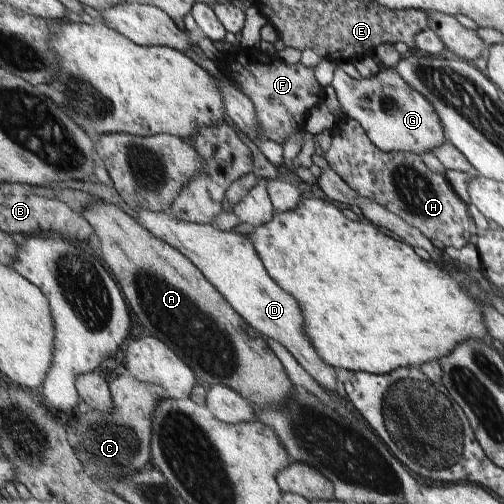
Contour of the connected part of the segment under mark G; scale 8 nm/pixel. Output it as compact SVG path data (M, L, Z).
M334 62L336 68L332 86L339 97L345 117L358 120L380 150L424 154L432 153L436 146L448 143L434 106L420 92L408 86L400 78L400 74L392 69L382 69L374 77L364 74L362 79L356 80L340 66L341 63Z

